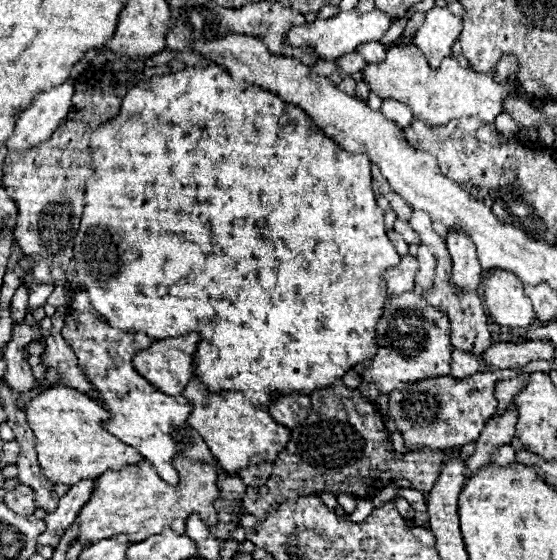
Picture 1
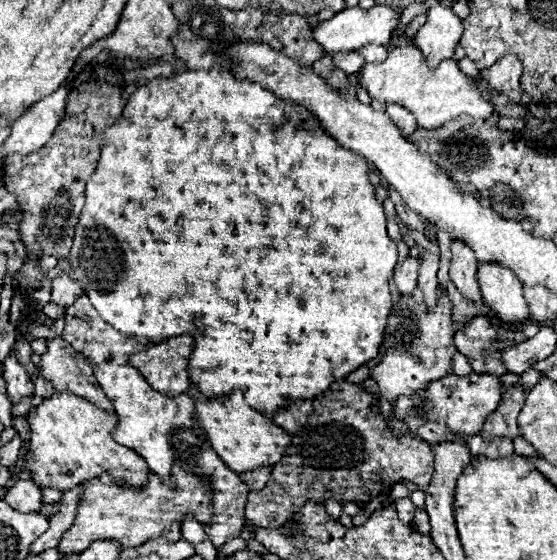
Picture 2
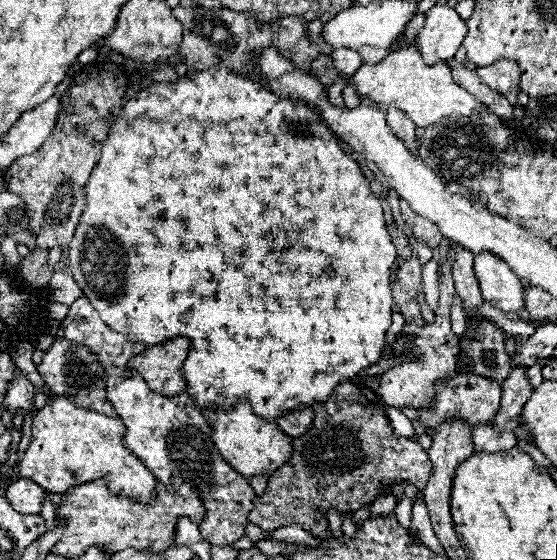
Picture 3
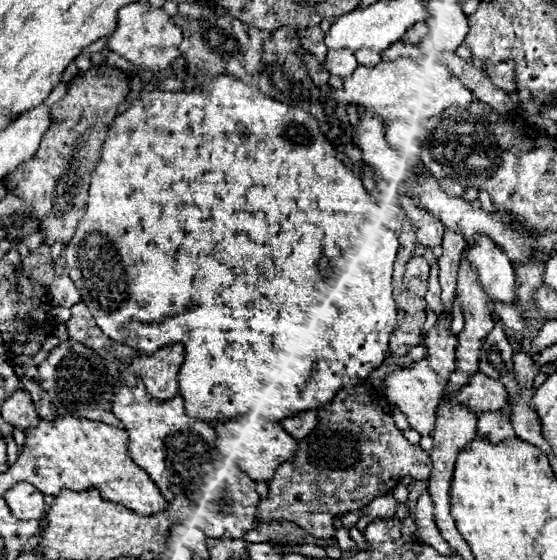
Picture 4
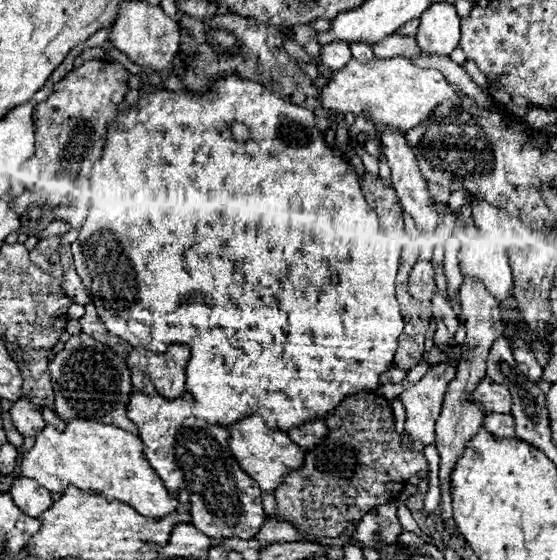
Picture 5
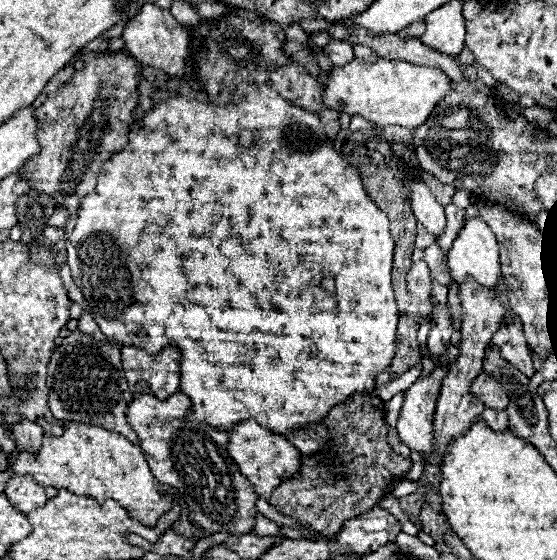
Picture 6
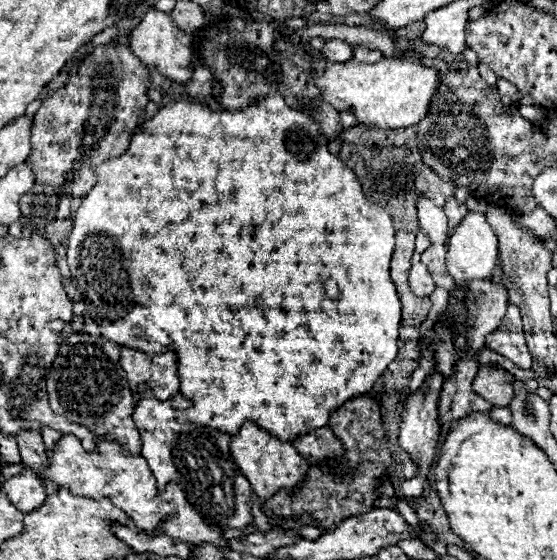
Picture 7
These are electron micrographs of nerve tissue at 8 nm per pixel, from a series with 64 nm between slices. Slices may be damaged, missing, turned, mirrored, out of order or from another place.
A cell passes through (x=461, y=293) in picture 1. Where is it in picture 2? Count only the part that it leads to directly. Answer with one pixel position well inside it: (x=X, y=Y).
(x=477, y=340)

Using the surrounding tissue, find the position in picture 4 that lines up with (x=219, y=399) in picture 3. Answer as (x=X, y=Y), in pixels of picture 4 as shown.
(x=217, y=403)

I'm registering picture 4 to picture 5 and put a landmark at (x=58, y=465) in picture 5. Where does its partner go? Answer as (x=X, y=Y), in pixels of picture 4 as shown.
(x=50, y=468)

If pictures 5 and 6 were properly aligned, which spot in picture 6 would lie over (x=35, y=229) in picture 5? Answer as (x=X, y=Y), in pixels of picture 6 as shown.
(x=29, y=228)

